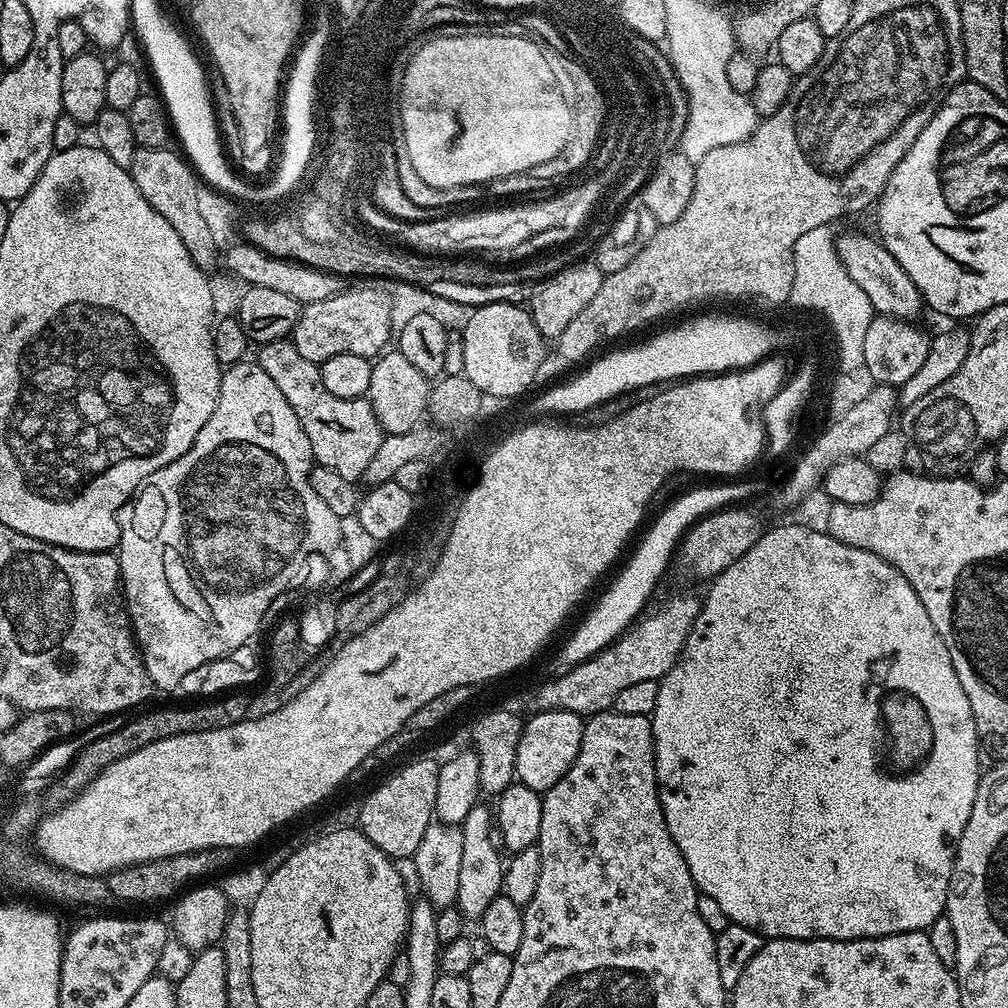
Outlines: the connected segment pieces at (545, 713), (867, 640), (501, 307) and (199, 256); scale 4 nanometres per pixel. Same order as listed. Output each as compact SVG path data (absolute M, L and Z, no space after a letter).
M536 710L532 717L524 720L522 738L518 742L518 758L516 759L516 780L530 786L530 790L541 794L548 792L574 766L574 758L578 758L578 746L582 746L582 730L585 717L574 714L570 710Z
M780 524L769 532L768 529L761 531L758 542L754 542L754 546L750 546L750 550L746 550L734 566L726 566L726 570L722 570L722 574L718 574L707 588L708 593L703 593L700 613L686 638L684 649L674 667L658 682L658 702L650 717L652 742L656 745L656 790L660 793L660 805L670 838L674 838L674 844L682 850L682 858L686 858L689 865L690 878L698 881L703 895L718 898L731 923L741 924L774 940L873 940L879 936L927 930L938 917L945 915L948 907L948 879L952 877L952 863L956 860L956 841L962 838L970 810L974 810L982 765L970 698L966 698L966 690L962 690L962 682L958 682L954 662L950 662L950 650L946 650L946 642L942 642L938 630L934 630L934 622L930 622L926 606L922 606L918 594L914 594L914 586L910 586L910 582L906 582L906 578L902 578L900 571L890 566L890 562L878 558L878 554L846 546L846 542L838 542L838 538L824 530L815 532L804 524Z
M488 303L477 307L462 331L465 344L463 375L468 376L480 392L493 392L496 396L520 396L535 382L540 368L545 367L546 361L540 357L540 336L536 336L532 314L519 303Z
M137 147L134 162L130 162L127 169L132 175L134 186L142 190L142 198L146 198L146 202L150 202L150 206L154 206L154 210L158 210L158 214L162 214L162 218L166 218L166 222L170 222L170 226L178 230L178 238L182 238L182 246L186 246L192 261L202 269L211 270L218 264L218 245L197 209L195 190L198 176L191 163L181 156L171 147Z

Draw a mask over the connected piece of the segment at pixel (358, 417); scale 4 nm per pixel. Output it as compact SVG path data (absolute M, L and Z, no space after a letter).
M291 339L266 342L259 345L258 351L262 370L270 374L294 414L298 414L298 422L302 422L302 430L306 430L306 438L310 438L315 463L350 481L359 481L386 435L368 399L334 398L334 394L322 386L320 365L302 358Z

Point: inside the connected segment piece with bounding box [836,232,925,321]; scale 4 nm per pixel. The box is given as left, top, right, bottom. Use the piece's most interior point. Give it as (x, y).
(875, 271)

